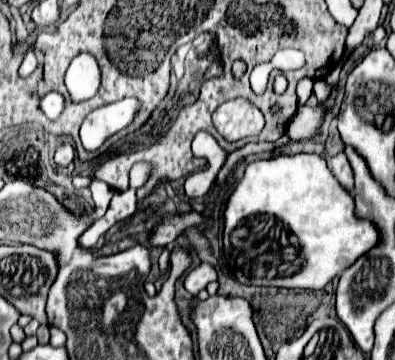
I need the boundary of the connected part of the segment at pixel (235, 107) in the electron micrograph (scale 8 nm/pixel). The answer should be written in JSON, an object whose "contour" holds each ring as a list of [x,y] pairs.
{"contour":[[[234,98],[216,108],[212,122],[220,136],[228,142],[242,140],[248,136],[258,136],[264,128],[262,112],[248,98]]]}

